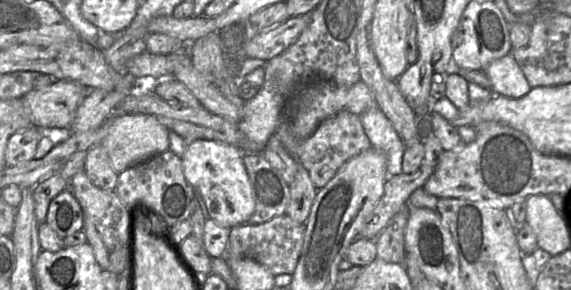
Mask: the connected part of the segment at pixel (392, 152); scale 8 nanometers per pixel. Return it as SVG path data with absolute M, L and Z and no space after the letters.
M375 106L364 112L361 120L372 147L383 152L387 158L388 176L402 174L405 145L387 116Z

